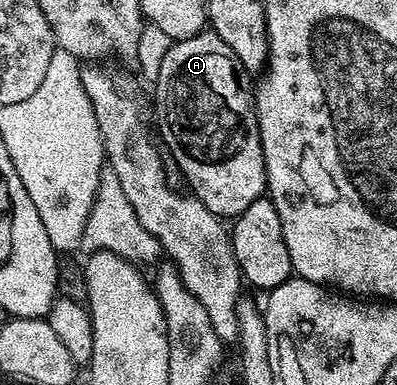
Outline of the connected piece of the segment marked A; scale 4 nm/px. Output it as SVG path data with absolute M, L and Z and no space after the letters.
M204 31L204 32L201 32L201 33L198 33L198 34L197 34L197 35L193 35L193 36L192 36L192 37L190 37L190 38L189 38L189 39L185 39L185 40L184 40L184 41L177 41L177 42L174 42L174 43L172 43L172 44L171 44L171 46L170 46L170 47L169 47L169 51L168 51L168 53L166 53L166 55L165 55L165 59L164 59L164 61L162 61L162 62L161 62L161 71L160 71L160 72L159 72L159 74L158 74L158 75L157 75L157 79L156 79L156 80L155 80L155 82L153 82L153 89L155 89L155 117L156 117L156 119L157 119L157 120L159 120L159 133L160 133L160 134L159 134L159 133L158 133L158 136L159 136L159 137L160 137L160 138L161 138L161 141L162 141L162 137L161 137L161 136L163 136L163 141L164 141L164 142L163 142L163 141L162 141L162 144L163 144L163 145L164 145L164 146L165 146L165 149L166 149L166 145L165 145L165 144L167 144L167 149L168 149L168 150L167 150L167 149L166 149L166 152L167 152L167 153L168 153L168 154L169 154L169 157L170 157L170 153L169 153L169 152L171 152L171 157L172 157L172 159L173 159L173 160L175 160L175 165L176 165L176 167L177 167L177 168L179 168L179 169L180 169L180 171L181 171L181 172L183 172L183 177L184 177L184 179L185 179L185 180L187 180L187 185L188 185L188 187L187 187L187 186L186 186L186 188L187 188L187 189L188 189L188 190L190 190L190 192L191 192L191 193L192 193L192 194L193 194L193 196L194 196L194 197L196 197L196 199L198 199L198 201L200 201L200 202L201 202L201 204L202 204L202 205L204 205L204 207L206 207L206 209L207 209L207 210L208 210L208 211L210 211L210 212L211 212L211 214L213 214L213 215L214 215L214 217L218 217L218 218L220 218L220 219L234 219L234 218L236 218L236 217L240 217L240 216L241 216L241 214L242 214L242 213L243 213L243 212L244 212L244 211L245 211L245 207L249 207L249 203L253 203L253 202L254 202L254 201L256 201L256 199L257 199L257 198L258 198L258 197L262 197L262 196L264 196L264 193L265 193L265 190L266 190L266 187L267 187L267 176L266 176L266 175L265 175L265 163L264 163L264 162L263 162L263 152L262 152L262 151L261 151L261 141L260 141L260 135L259 135L259 117L258 117L258 116L257 116L257 115L256 115L256 114L255 114L255 99L254 99L254 96L253 96L253 89L252 89L252 86L250 86L250 87L249 87L249 86L247 86L247 81L246 81L246 79L247 79L247 80L248 80L248 78L247 78L247 77L246 77L246 76L245 76L245 70L244 70L244 67L243 67L243 64L241 64L241 62L239 62L239 60L238 60L238 59L236 59L236 57L235 57L235 56L234 56L234 55L233 55L233 51L229 51L229 47L228 47L228 46L227 46L227 44L225 44L225 43L221 43L221 39L220 39L220 38L219 38L219 37L218 37L218 36L217 36L217 34L215 34L215 33L213 33L213 32L210 32L210 31Z

